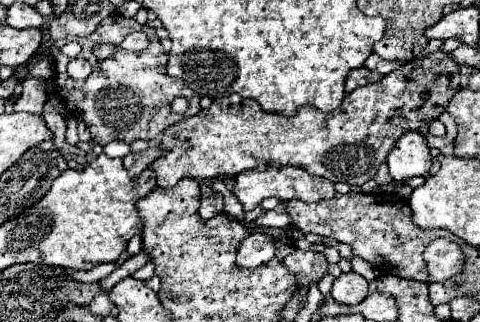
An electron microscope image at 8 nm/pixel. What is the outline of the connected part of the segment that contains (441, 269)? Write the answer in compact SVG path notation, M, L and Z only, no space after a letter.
M436 239L428 245L424 259L428 263L430 281L444 281L462 271L462 251L448 239Z

